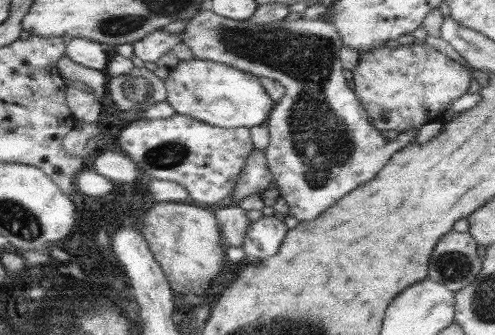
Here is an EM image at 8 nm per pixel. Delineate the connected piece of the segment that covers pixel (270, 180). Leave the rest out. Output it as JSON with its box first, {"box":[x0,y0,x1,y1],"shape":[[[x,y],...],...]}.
{"box":[230,148,279,205],"shape":[[[254,148],[251,156],[247,158],[247,166],[245,166],[243,174],[239,176],[234,195],[230,199],[238,205],[241,205],[243,199],[245,199],[244,197],[263,193],[265,189],[269,189],[271,186],[279,187],[267,162],[266,152]]]}

